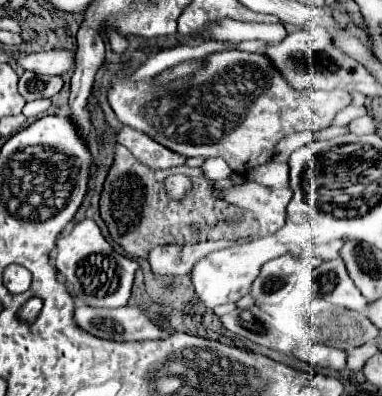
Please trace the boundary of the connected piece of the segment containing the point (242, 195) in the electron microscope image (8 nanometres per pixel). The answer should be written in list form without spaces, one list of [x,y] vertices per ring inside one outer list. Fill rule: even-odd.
[[[246,182],[240,186],[234,186],[230,190],[216,190],[220,198],[226,198],[226,202],[236,204],[244,210],[250,210],[256,214],[258,222],[262,224],[264,234],[274,234],[278,226],[272,224],[284,224],[286,220],[286,204],[292,198],[292,190],[278,190],[278,188],[266,188],[254,182]],[[264,202],[272,202],[272,210],[264,210]]]

